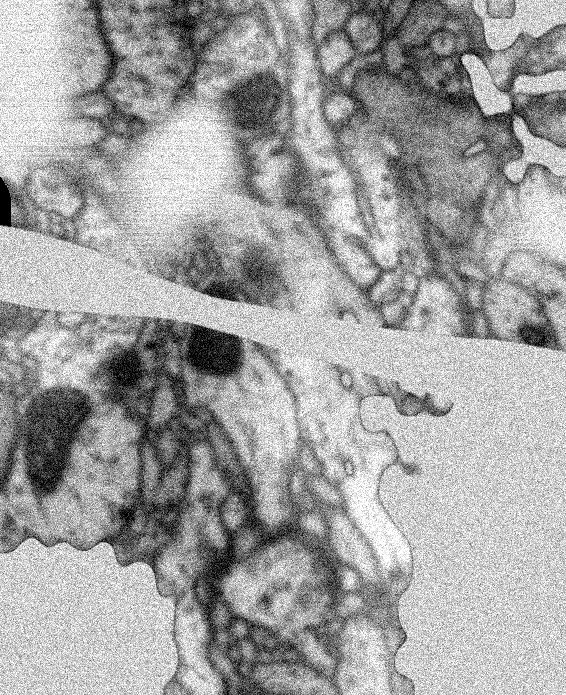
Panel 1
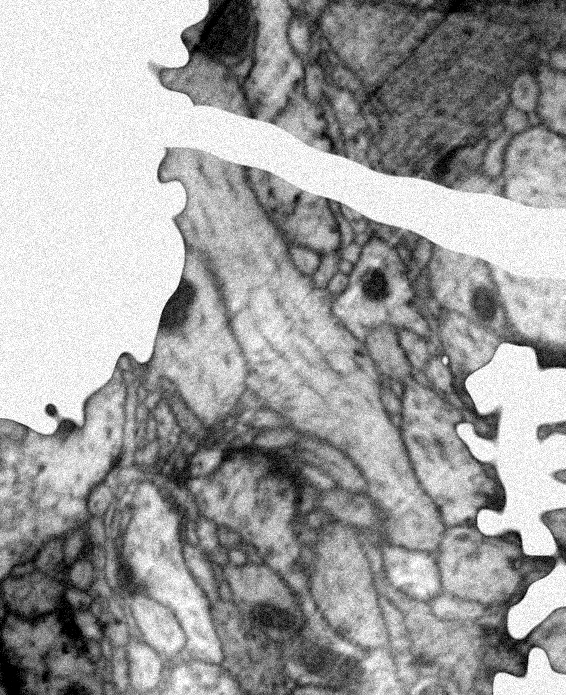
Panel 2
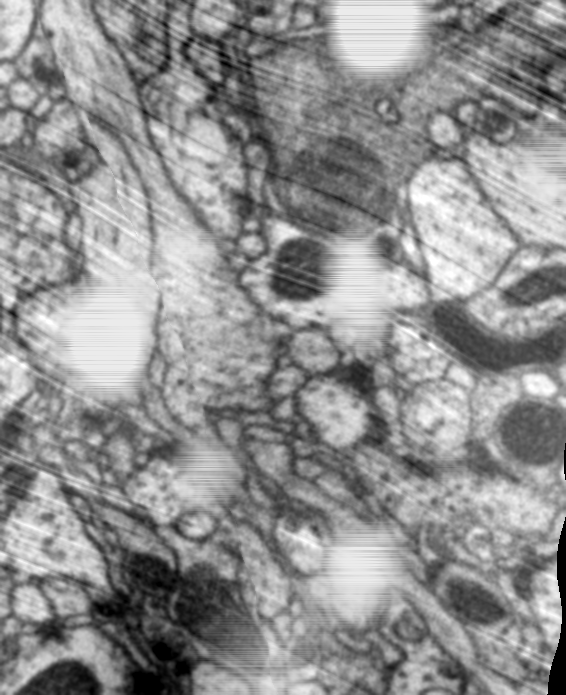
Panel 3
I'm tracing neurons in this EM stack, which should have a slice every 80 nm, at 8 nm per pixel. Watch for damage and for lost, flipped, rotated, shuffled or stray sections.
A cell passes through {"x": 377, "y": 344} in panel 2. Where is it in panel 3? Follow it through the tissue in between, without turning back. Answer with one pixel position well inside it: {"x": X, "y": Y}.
{"x": 317, "y": 356}

